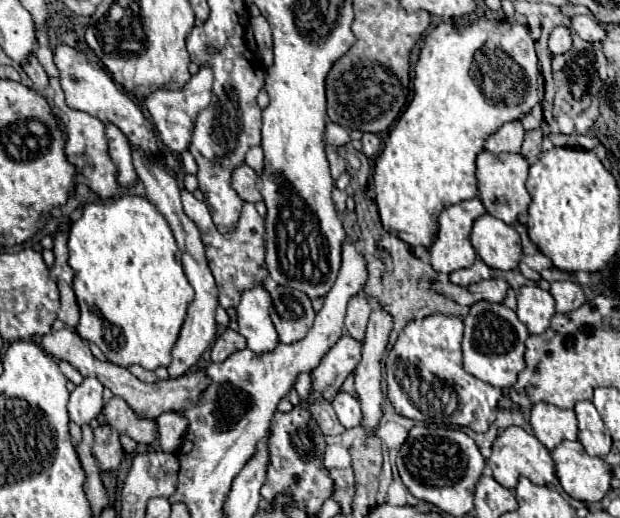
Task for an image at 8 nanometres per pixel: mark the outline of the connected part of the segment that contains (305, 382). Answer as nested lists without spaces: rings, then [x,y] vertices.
[[[299,375],[299,383],[295,383],[299,399],[305,403],[305,395],[311,395],[311,377],[309,375]]]

